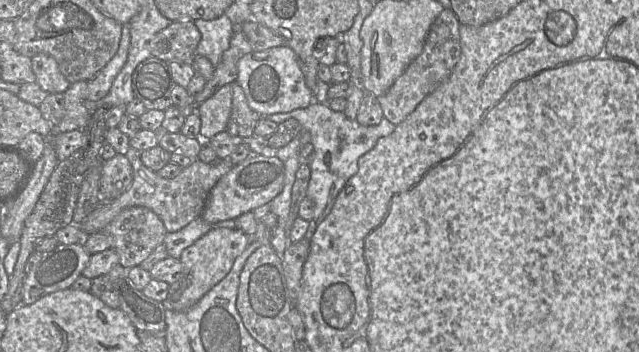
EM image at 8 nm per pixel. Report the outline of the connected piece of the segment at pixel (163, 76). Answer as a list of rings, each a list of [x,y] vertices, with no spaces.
[[[152,55],[140,62],[132,73],[134,95],[147,110],[165,111],[172,106],[171,91],[175,84],[169,62]]]

